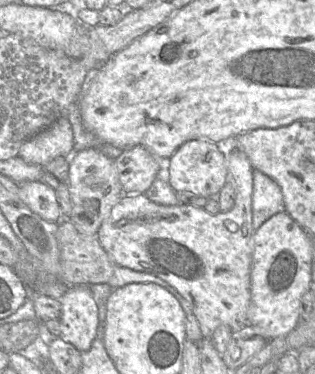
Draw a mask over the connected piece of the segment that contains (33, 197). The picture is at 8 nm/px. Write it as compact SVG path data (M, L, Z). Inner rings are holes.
M41 181L18 183L21 200L41 218L50 222L60 222L62 214L56 191Z

